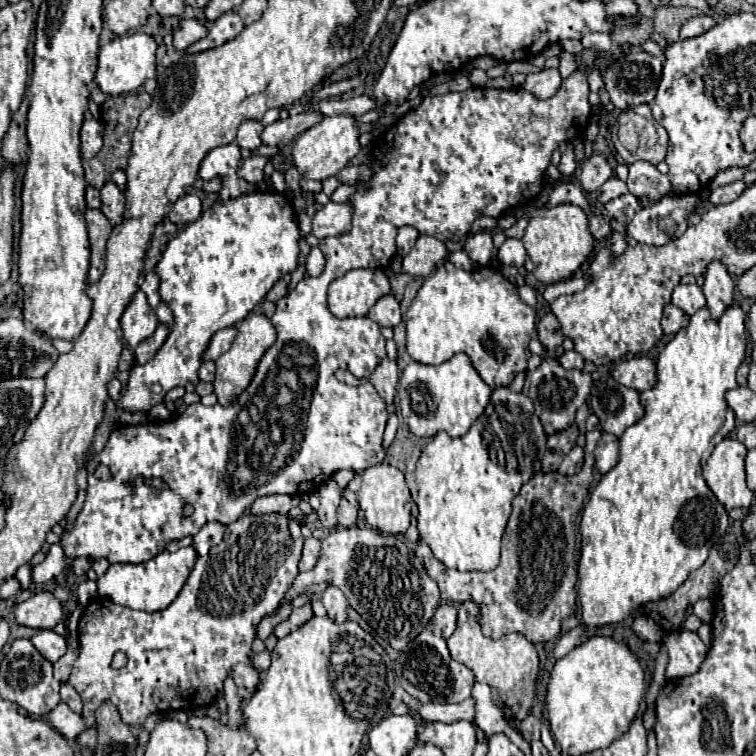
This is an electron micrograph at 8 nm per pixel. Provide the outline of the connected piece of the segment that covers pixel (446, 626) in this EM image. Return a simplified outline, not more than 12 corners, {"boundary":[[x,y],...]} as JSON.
{"boundary":[[454,604],[434,612],[436,632],[450,638],[456,630]]}

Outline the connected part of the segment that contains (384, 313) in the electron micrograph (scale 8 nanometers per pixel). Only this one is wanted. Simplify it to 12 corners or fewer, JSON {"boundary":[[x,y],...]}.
{"boundary":[[392,294],[380,298],[368,318],[394,328],[400,322],[400,304]]}

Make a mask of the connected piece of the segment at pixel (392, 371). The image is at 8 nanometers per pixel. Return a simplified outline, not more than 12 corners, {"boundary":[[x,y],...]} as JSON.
{"boundary":[[384,358],[370,382],[392,402],[398,384],[398,366]]}

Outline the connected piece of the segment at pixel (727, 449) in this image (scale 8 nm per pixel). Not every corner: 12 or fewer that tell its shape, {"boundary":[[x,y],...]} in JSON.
{"boundary":[[724,438],[702,472],[726,510],[748,508],[746,446]]}

